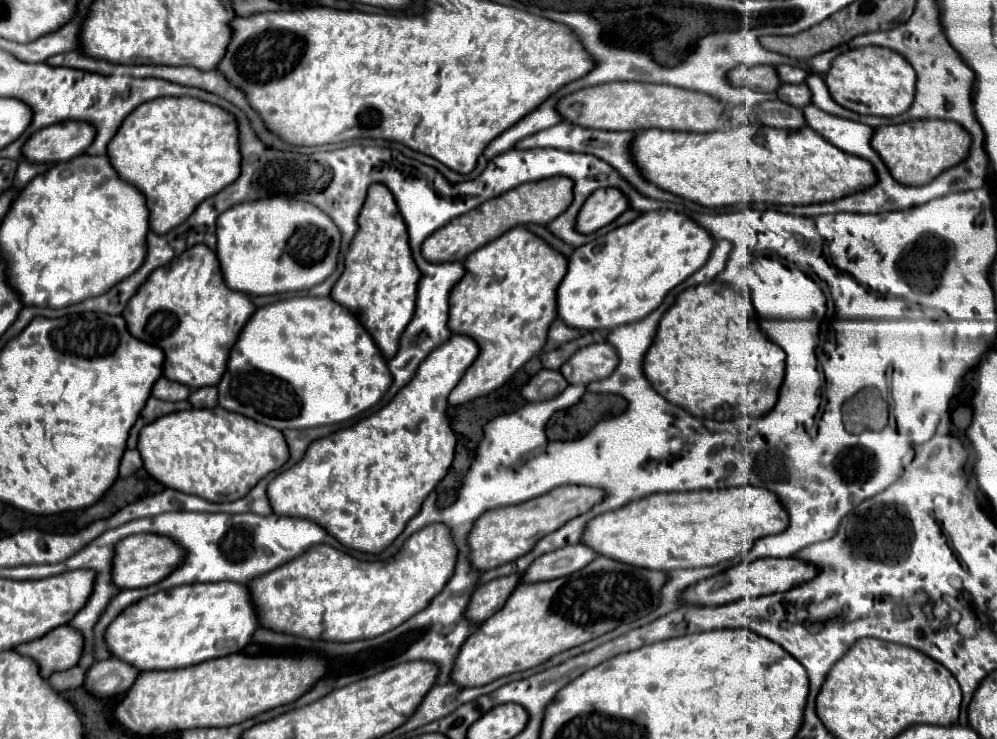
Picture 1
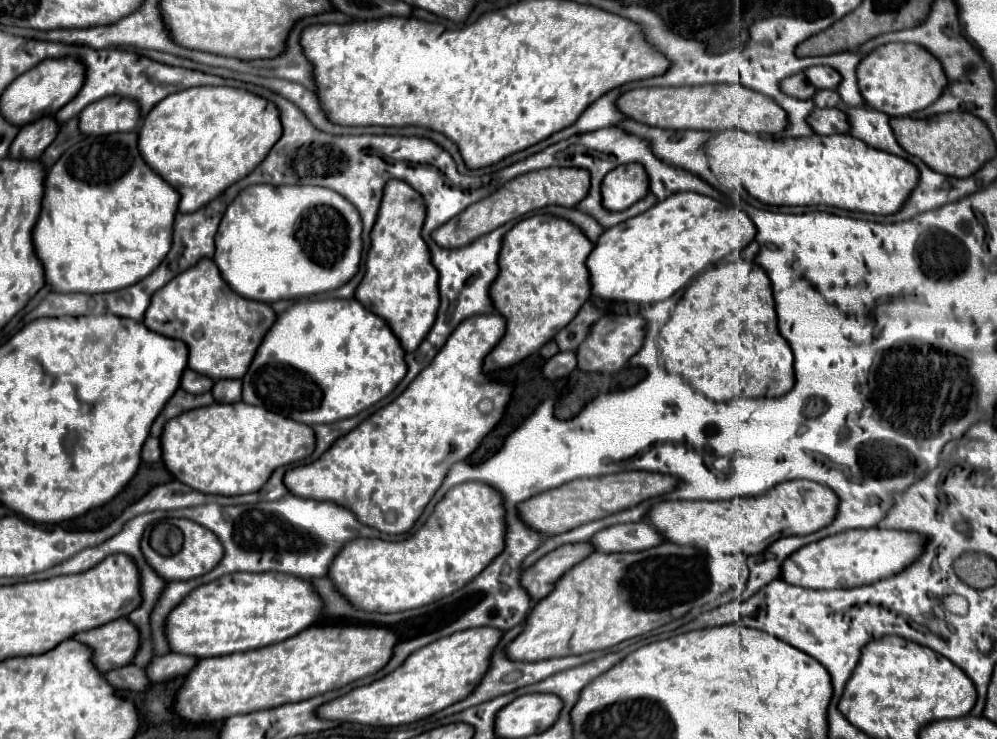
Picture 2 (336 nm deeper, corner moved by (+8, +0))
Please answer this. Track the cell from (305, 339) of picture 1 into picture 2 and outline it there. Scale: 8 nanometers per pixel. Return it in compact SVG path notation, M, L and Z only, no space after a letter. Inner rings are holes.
M322 299L322 301L298 301L292 307L288 307L284 313L280 313L272 325L272 329L264 335L246 375L242 377L242 401L256 405L256 407L264 407L270 409L278 415L284 415L288 419L294 419L298 423L304 425L316 425L316 423L334 423L346 417L352 417L364 409L368 409L370 405L378 403L380 399L384 399L406 375L406 363L404 363L404 349L400 347L400 341L396 339L396 335L392 333L392 329L386 325L384 319L380 319L378 315L374 315L372 311L364 309L364 305L360 305L356 299Z

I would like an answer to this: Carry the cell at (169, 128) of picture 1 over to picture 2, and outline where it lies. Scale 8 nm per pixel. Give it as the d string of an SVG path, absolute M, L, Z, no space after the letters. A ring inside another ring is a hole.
M194 87L162 99L144 117L138 129L138 149L148 167L180 193L178 211L190 213L246 177L280 135L280 113L274 103L246 89Z

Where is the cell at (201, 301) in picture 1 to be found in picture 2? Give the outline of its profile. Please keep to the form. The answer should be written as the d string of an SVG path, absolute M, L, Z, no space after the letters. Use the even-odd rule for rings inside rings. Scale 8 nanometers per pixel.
M200 259L194 267L186 269L182 275L176 275L152 295L142 323L154 333L184 341L188 347L188 367L218 381L240 379L246 373L274 319L276 315L268 303L236 295L220 277L214 261Z

